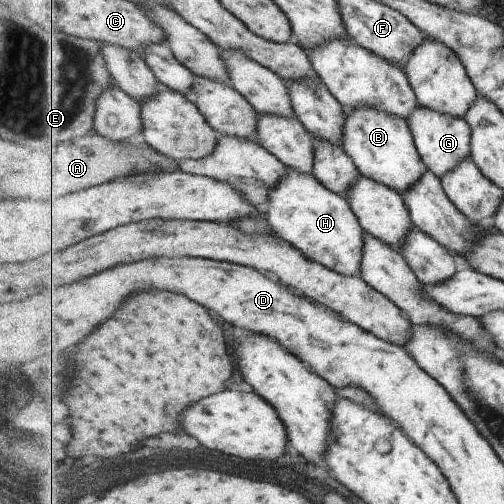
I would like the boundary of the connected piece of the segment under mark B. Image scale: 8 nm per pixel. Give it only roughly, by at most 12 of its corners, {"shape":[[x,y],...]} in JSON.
{"shape":[[347,108],[343,147],[401,196],[428,165],[408,122]]}

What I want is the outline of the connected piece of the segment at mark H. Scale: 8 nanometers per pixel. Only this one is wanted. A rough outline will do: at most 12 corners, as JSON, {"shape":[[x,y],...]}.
{"shape":[[289,169],[265,212],[273,234],[361,276],[365,230],[344,196]]}

